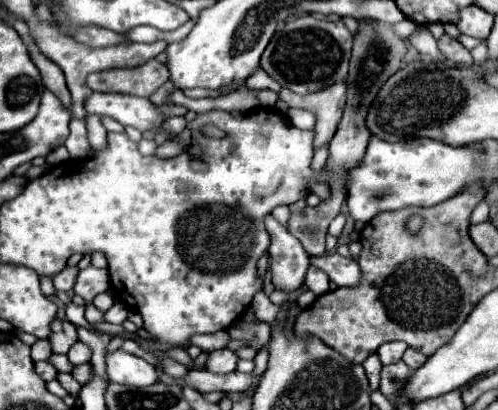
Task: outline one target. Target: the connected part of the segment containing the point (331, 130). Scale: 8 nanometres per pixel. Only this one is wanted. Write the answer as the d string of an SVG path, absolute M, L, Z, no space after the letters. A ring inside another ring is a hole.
M339 82L339 84L333 84L331 88L325 88L307 96L297 96L291 90L283 88L279 98L285 100L291 108L307 108L309 112L315 112L315 118L317 118L313 128L315 150L331 142L345 106L345 84Z

